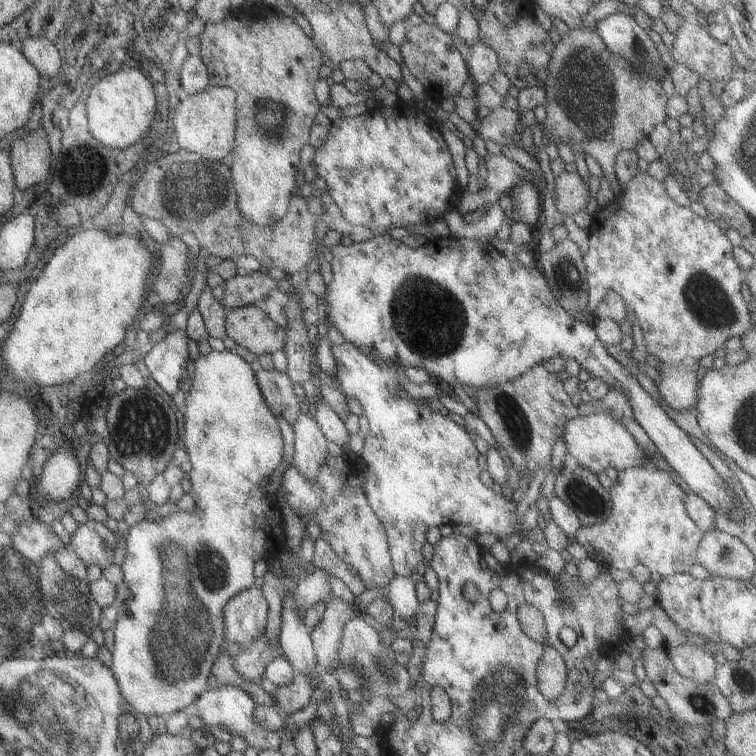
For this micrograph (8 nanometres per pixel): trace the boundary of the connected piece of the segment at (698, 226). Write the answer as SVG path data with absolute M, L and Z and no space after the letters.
M638 169L625 188L603 208L597 208L590 218L588 246L582 255L583 278L588 286L587 302L575 312L575 320L585 312L592 314L605 291L613 290L637 319L643 333L645 354L657 359L659 376L654 385L660 397L676 411L691 410L696 402L700 358L713 353L728 338L741 338L752 324L740 293L742 272L733 259L729 240L709 214L698 216L685 202L669 198L665 183L657 182L647 171Z

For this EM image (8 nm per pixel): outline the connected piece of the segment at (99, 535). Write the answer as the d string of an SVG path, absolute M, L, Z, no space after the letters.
M85 519L70 535L68 545L73 554L85 564L95 564L100 569L112 563L116 536L102 522Z

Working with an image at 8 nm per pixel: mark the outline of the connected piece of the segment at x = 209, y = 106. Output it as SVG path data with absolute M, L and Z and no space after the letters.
M207 85L201 92L197 92L197 94L187 95L183 100L176 100L172 110L173 117L170 128L175 132L173 137L179 145L179 149L193 151L205 160L221 162L221 158L223 158L233 146L235 120L233 90L231 90L231 88L219 88L219 86Z

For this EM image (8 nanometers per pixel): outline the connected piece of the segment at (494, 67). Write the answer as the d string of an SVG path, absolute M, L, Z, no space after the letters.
M481 42L469 46L464 61L469 78L475 86L489 82L494 72L498 71L499 63L495 51Z

